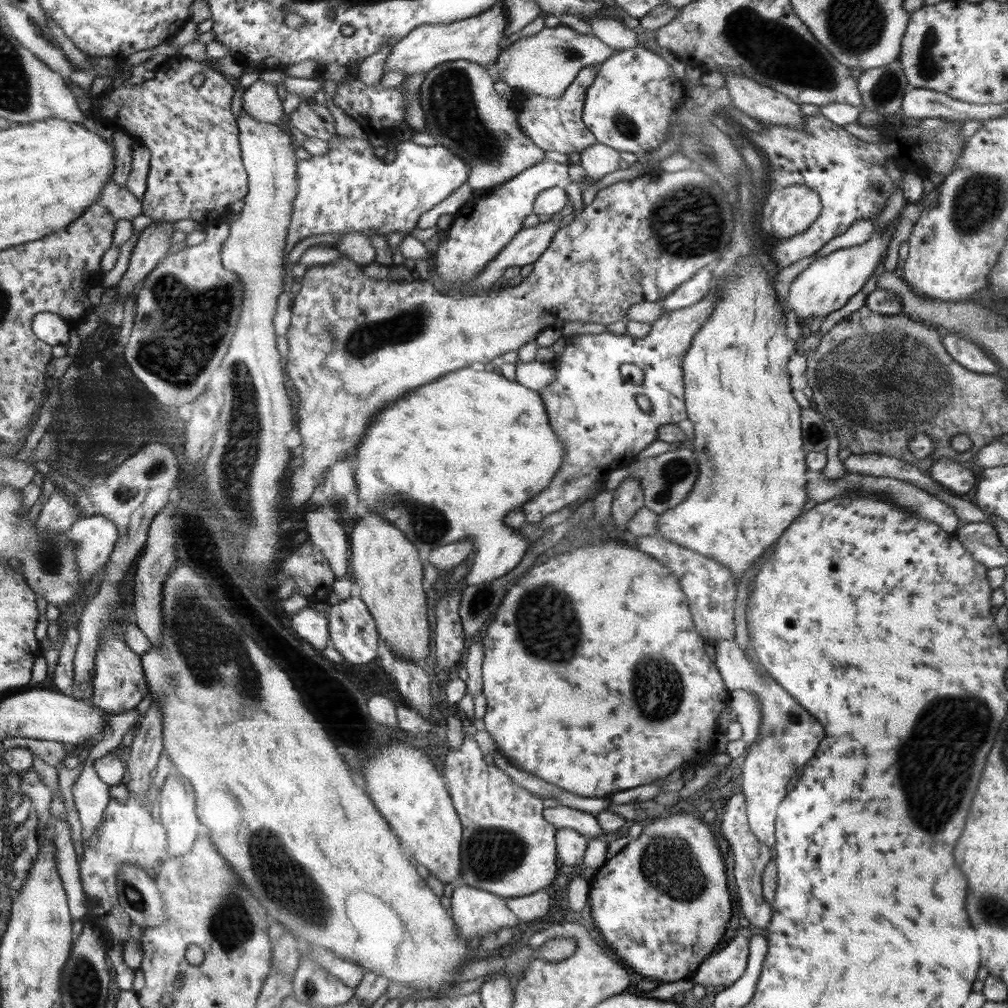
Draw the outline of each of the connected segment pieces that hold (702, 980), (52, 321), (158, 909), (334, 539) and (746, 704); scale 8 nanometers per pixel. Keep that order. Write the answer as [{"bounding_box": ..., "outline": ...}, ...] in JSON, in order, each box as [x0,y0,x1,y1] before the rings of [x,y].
[{"bounding_box":[694,936,749,987],"outline":[[[735,936],[724,948],[705,958],[694,974],[694,983],[729,987],[742,976],[747,967],[749,940]]]},{"bounding_box":[32,312,70,346],"outline":[[[39,312],[34,316],[32,324],[34,335],[45,344],[56,346],[56,344],[68,345],[70,328],[60,315],[51,312]]]},{"bounding_box":[116,862,167,929],"outline":[[[125,862],[117,874],[116,884],[120,907],[126,911],[131,922],[135,922],[142,929],[153,926],[158,929],[165,923],[167,912],[160,891],[156,886],[156,881],[146,871]]]},{"bounding_box":[304,507,351,578],"outline":[[[318,507],[305,510],[304,520],[309,534],[308,542],[324,555],[335,578],[344,578],[351,562],[349,536],[342,525],[336,521],[336,517],[331,517]]]},{"bounding_box":[728,690,762,746],"outline":[[[747,690],[730,691],[730,696],[728,707],[735,712],[735,720],[741,724],[743,730],[741,739],[749,746],[758,738],[762,722],[759,700]]]}]

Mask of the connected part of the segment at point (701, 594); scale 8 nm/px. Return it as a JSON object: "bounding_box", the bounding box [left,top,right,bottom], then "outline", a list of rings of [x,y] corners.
{"bounding_box":[638,534,737,648],"outline":[[[660,534],[656,536],[639,536],[638,550],[652,556],[658,564],[666,566],[670,574],[678,580],[680,588],[686,595],[688,610],[692,615],[697,631],[703,638],[709,638],[714,642],[715,648],[721,640],[732,640],[735,638],[735,598],[737,595],[737,585],[730,569],[716,560],[697,554],[682,545],[674,544],[666,540]]]}

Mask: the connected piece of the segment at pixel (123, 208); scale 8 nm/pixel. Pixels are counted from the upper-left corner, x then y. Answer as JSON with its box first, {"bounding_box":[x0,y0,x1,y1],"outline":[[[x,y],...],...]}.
{"bounding_box":[98,180,142,220],"outline":[[[109,180],[102,189],[98,201],[116,219],[133,220],[142,213],[140,201],[126,188],[118,186],[114,181]]]}

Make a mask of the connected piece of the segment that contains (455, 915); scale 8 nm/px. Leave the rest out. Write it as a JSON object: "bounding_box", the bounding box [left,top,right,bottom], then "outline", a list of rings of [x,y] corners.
{"bounding_box":[450,883,519,940],"outline":[[[466,883],[450,891],[450,898],[450,911],[458,935],[466,940],[472,940],[475,936],[484,937],[489,932],[496,932],[501,928],[512,928],[519,922],[519,918],[506,906],[504,897],[468,886]]]}

